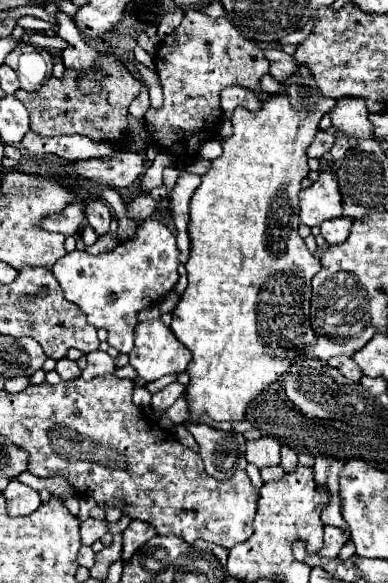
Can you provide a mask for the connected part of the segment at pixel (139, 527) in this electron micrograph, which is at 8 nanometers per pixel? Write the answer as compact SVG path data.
M131 521L129 527L123 531L123 561L131 559L131 555L135 555L135 551L155 535L157 533L149 523Z

